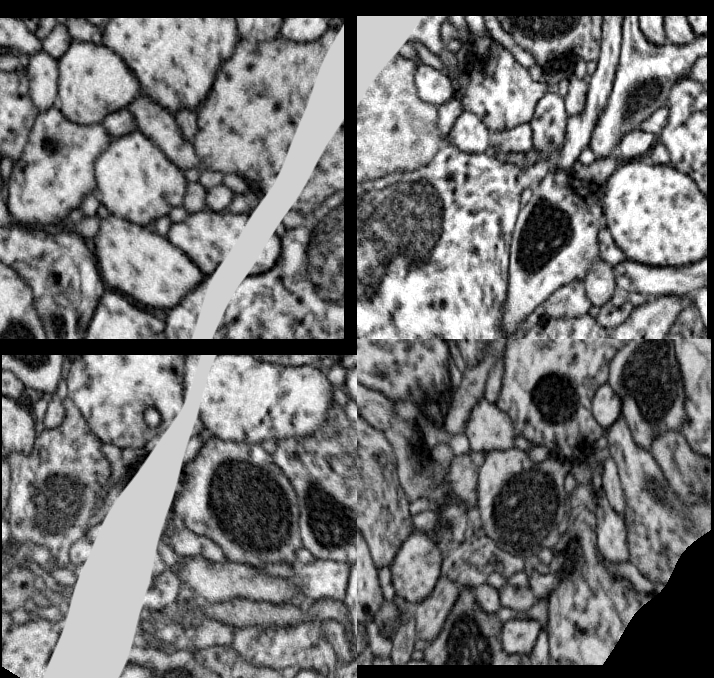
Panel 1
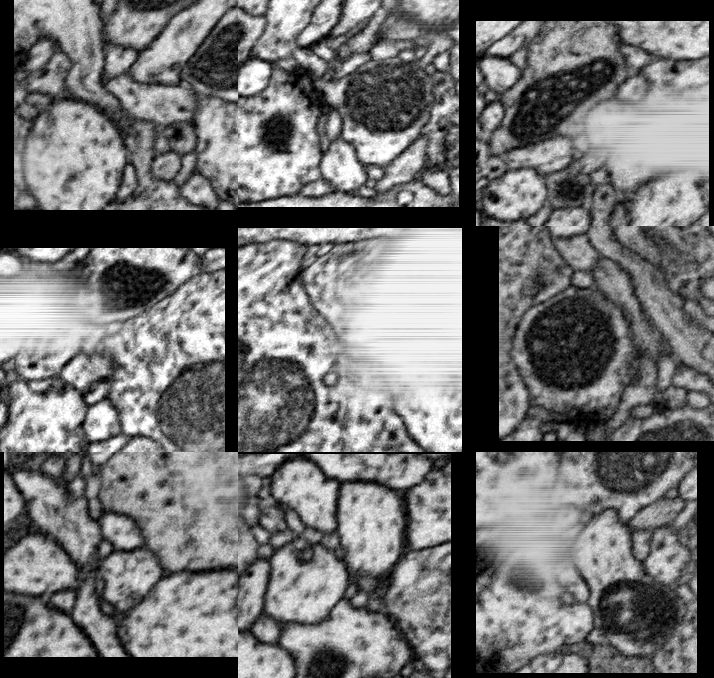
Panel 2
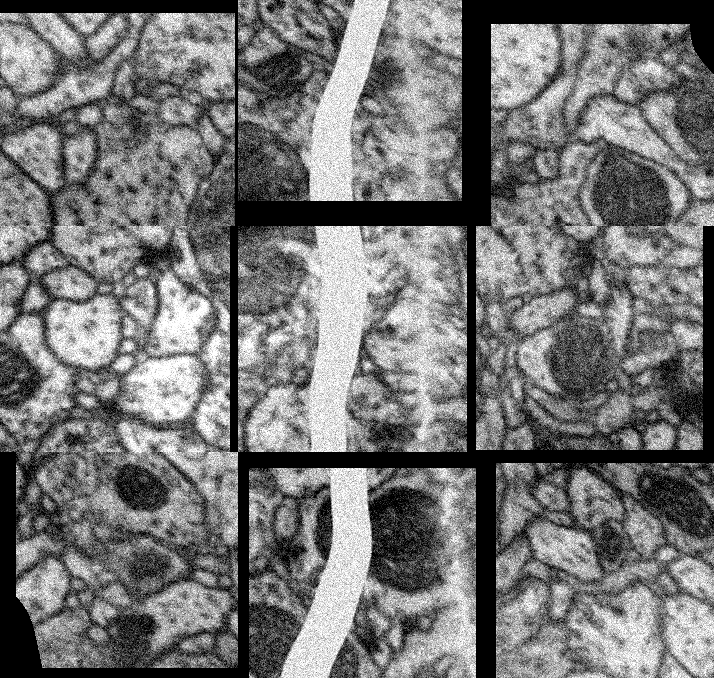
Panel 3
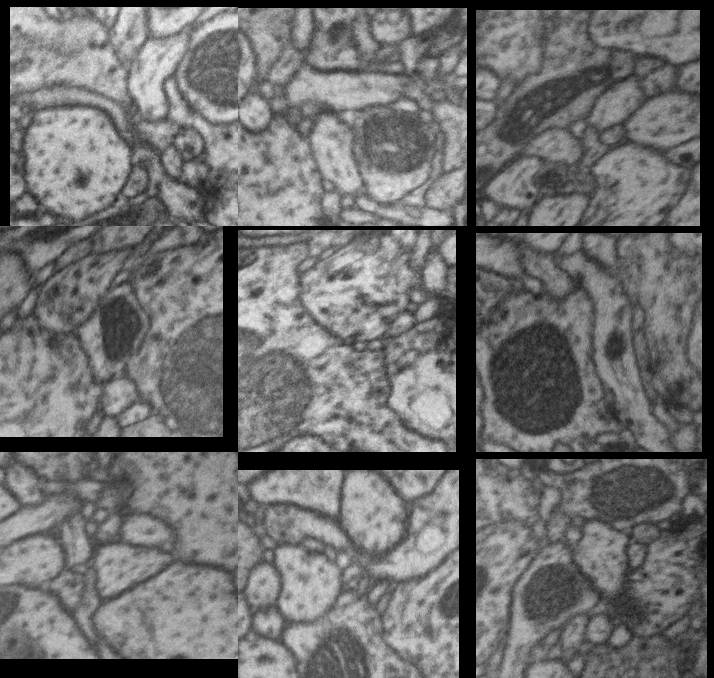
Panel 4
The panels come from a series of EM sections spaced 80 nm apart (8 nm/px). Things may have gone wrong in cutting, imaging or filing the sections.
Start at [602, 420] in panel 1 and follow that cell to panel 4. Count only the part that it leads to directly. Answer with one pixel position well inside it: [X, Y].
[253, 111]

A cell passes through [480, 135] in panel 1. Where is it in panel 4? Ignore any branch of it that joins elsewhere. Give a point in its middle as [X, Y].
[115, 396]

